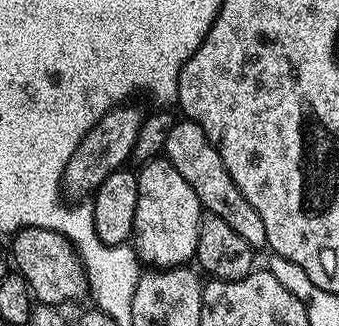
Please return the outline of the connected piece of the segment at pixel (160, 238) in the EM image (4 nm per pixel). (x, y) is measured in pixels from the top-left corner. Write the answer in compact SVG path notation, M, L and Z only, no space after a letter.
M158 156L144 163L137 174L139 204L135 204L135 224L131 245L138 259L149 268L172 268L186 265L197 253L199 224L203 207L191 192L191 184L179 176L169 159Z

